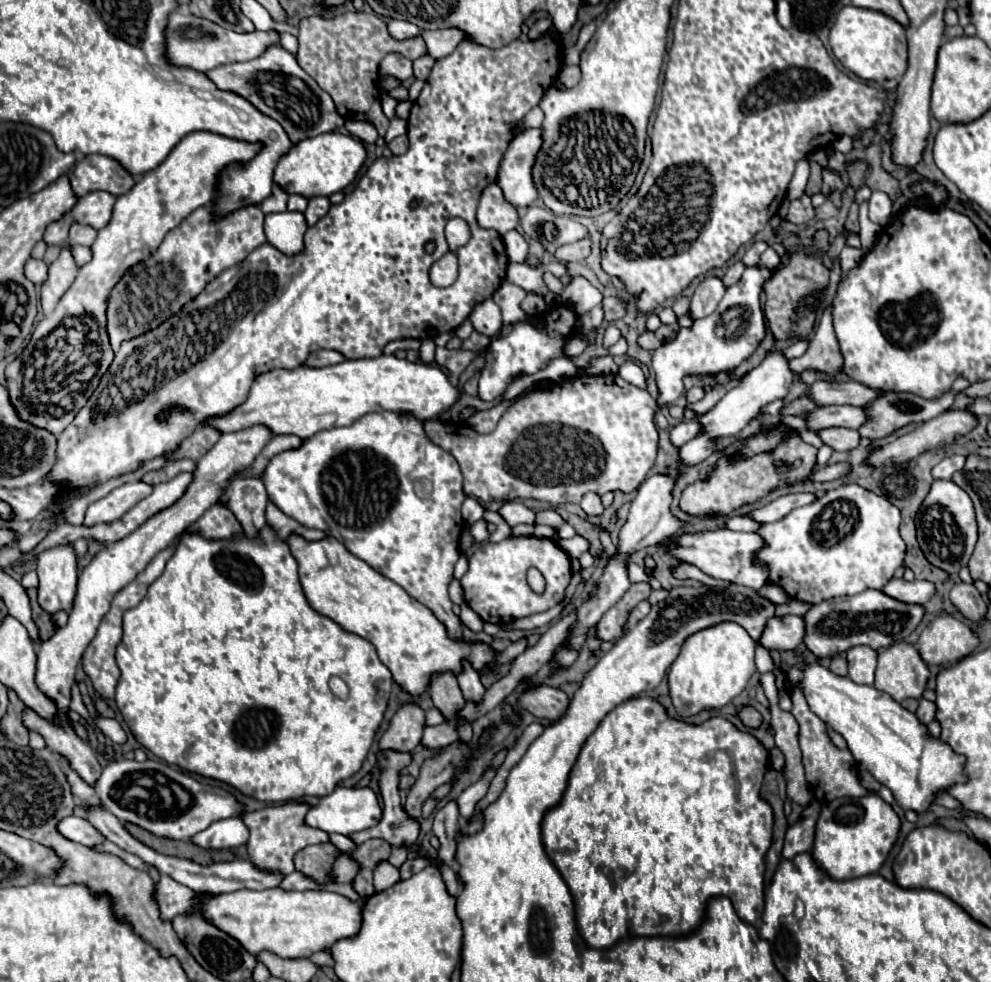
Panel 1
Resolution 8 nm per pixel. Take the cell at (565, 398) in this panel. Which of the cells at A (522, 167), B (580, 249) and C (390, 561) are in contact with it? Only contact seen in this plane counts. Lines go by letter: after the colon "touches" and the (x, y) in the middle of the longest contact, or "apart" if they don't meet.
A: apart
B: apart
C: touches (449, 453)

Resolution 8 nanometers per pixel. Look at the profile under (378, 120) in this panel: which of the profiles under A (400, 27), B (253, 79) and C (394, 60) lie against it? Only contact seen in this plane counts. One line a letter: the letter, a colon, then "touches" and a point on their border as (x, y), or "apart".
A: touches (396, 39)
B: touches (319, 87)
C: touches (386, 55)

